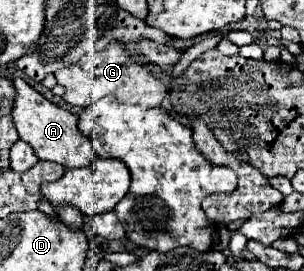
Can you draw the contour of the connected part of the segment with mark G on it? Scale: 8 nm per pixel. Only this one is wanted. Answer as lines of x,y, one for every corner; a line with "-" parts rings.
112,42
104,52
90,52
82,56
74,66
68,66
66,70
58,70
58,74
54,76
60,82
60,86
66,88
62,98
72,106
82,106
82,108
90,106
90,98
98,100
106,94
112,94
126,104
154,108
154,106
160,106
162,98
168,92
168,88
158,78
154,78
146,66
130,58
130,54
124,50
120,42

